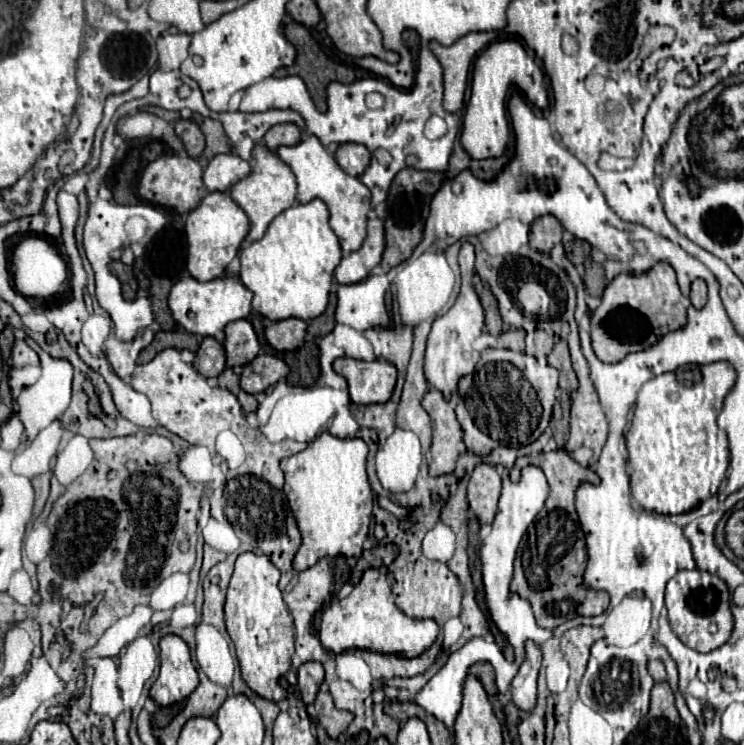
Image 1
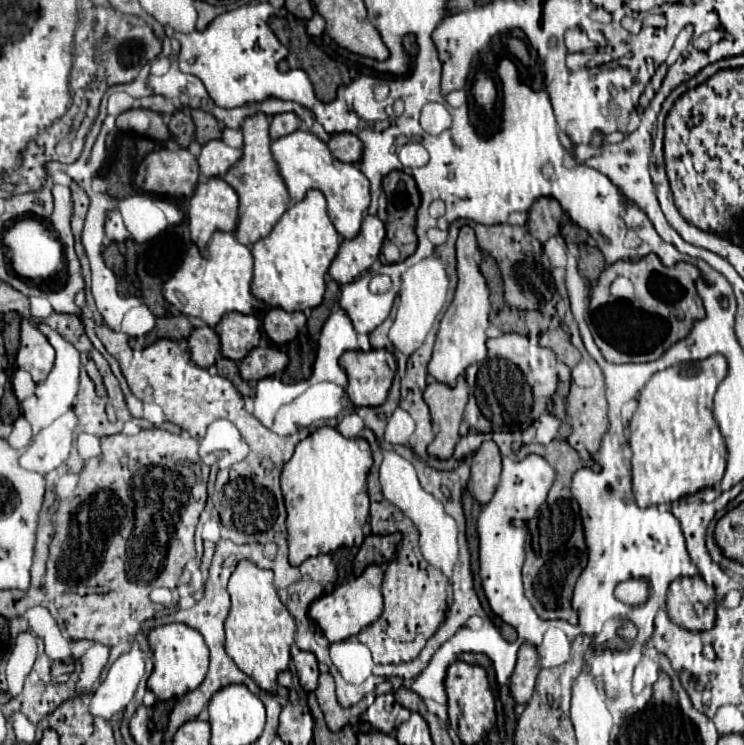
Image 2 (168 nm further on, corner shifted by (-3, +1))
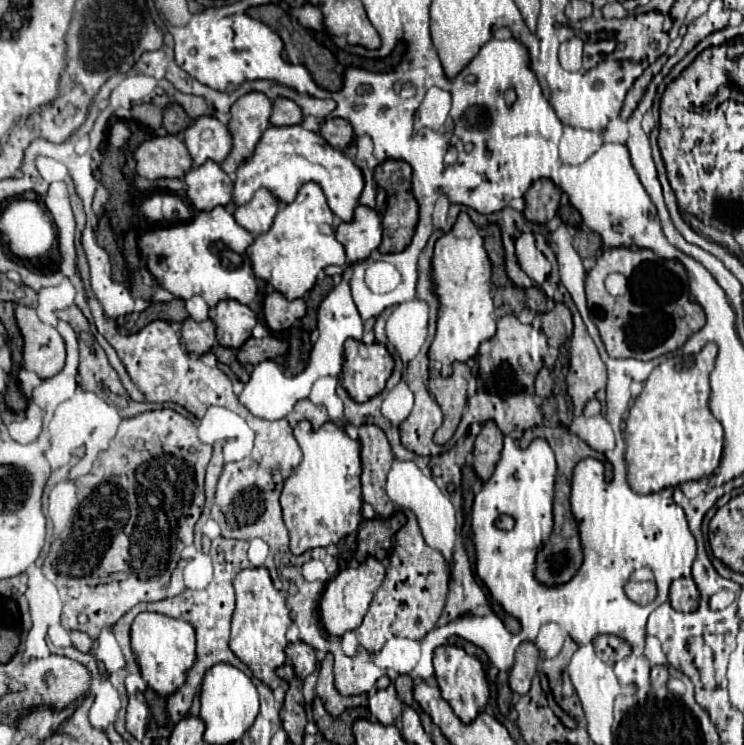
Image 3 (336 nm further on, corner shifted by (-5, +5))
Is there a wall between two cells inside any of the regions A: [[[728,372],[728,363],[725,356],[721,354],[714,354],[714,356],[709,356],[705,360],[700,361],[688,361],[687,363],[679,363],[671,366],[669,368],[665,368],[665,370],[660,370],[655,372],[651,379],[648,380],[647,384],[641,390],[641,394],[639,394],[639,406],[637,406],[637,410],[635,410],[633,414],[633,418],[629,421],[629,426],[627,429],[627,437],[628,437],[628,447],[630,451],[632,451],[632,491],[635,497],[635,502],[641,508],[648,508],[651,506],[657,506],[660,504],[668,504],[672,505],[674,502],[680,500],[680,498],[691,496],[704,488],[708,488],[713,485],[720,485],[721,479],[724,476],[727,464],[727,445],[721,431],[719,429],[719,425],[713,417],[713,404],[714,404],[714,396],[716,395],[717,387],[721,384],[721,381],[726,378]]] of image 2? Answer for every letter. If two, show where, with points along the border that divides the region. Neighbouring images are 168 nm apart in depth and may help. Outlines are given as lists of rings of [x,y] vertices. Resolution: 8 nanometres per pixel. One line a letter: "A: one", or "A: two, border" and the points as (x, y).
A: one

